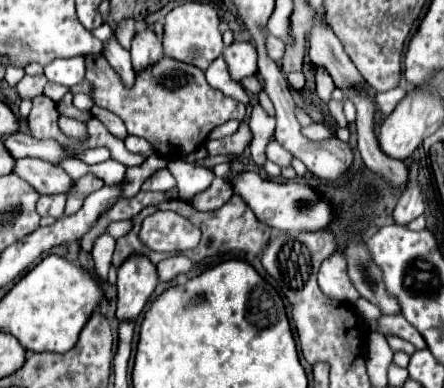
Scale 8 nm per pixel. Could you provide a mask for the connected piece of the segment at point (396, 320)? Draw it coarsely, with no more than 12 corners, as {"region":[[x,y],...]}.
{"region":[[383,315],[383,337],[397,335],[417,349],[425,349],[421,333],[403,315]]}

